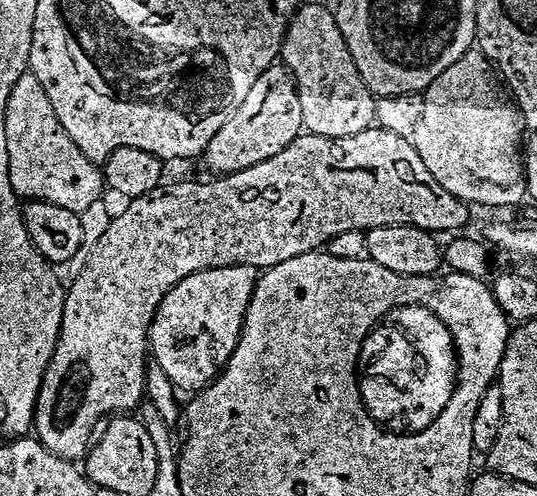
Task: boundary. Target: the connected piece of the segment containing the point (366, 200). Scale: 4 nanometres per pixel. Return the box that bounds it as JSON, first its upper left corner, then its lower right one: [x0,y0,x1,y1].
[32,125,472,461]

